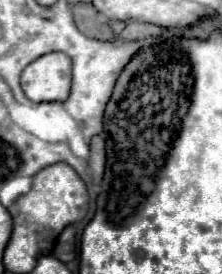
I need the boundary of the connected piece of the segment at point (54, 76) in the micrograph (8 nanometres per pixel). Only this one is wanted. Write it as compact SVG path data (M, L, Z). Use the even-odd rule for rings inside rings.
M63 52L37 58L23 70L21 88L33 102L65 102L71 92L71 58Z

